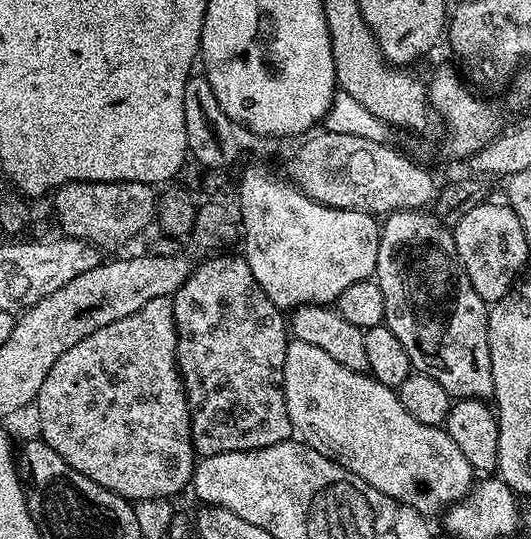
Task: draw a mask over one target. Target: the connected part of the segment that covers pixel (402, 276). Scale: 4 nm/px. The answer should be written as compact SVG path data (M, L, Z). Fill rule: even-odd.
M423 209L395 211L382 220L374 280L385 297L383 323L405 345L412 368L433 377L456 400L490 400L493 368L487 340L488 304L477 297L457 253L455 232Z

